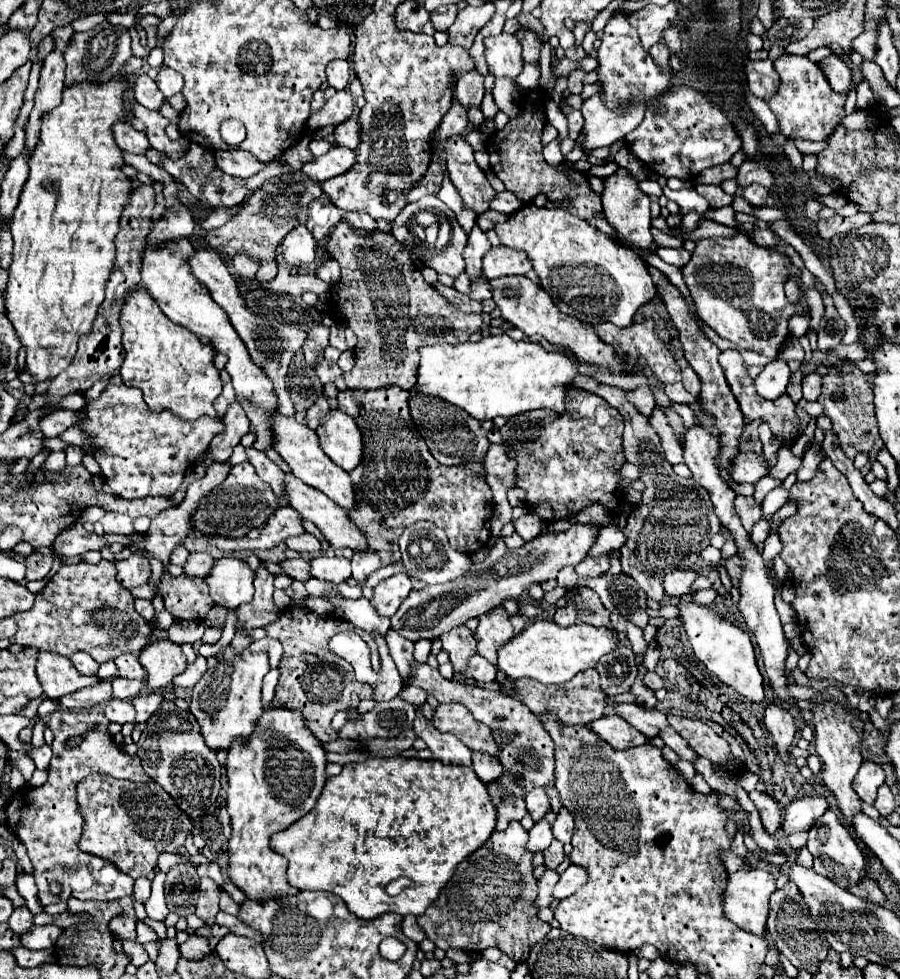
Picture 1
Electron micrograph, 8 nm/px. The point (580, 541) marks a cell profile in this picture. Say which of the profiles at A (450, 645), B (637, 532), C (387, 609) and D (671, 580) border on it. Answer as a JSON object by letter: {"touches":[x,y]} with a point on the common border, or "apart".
{"A":{"touches":[449,630]},"B":"apart","C":{"touches":[400,604]},"D":"apart"}

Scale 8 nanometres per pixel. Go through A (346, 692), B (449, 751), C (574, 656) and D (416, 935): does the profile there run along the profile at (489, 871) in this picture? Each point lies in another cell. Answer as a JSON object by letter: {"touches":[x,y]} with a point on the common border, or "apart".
{"A":"apart","B":"apart","C":"apart","D":{"touches":[420,927]}}

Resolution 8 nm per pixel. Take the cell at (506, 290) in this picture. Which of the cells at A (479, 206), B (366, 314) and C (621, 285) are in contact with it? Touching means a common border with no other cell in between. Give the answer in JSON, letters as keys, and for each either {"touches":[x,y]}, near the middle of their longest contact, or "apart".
{"A":"apart","B":"apart","C":{"touches":[559,309]}}

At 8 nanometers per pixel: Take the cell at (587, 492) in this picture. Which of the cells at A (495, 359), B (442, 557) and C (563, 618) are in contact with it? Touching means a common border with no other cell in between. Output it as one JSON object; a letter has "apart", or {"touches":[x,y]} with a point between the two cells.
{"A":{"touches":[546,409]},"B":"apart","C":"apart"}

